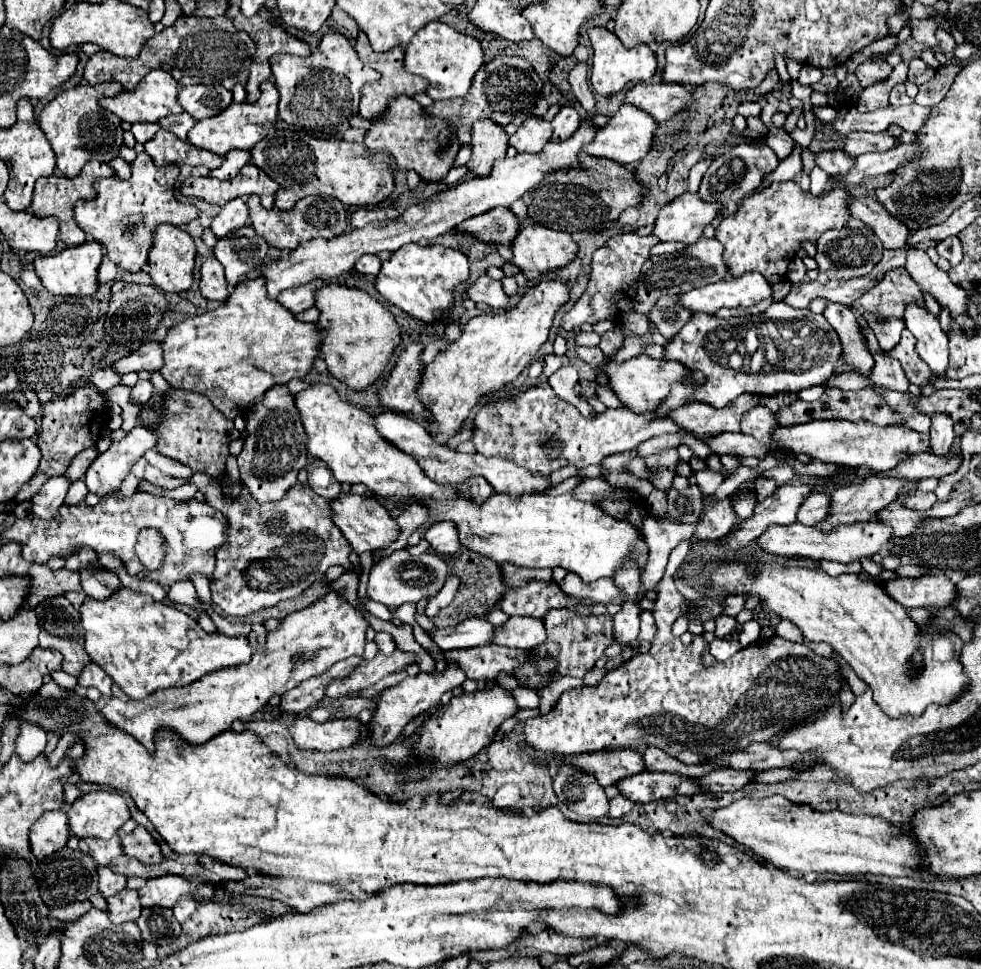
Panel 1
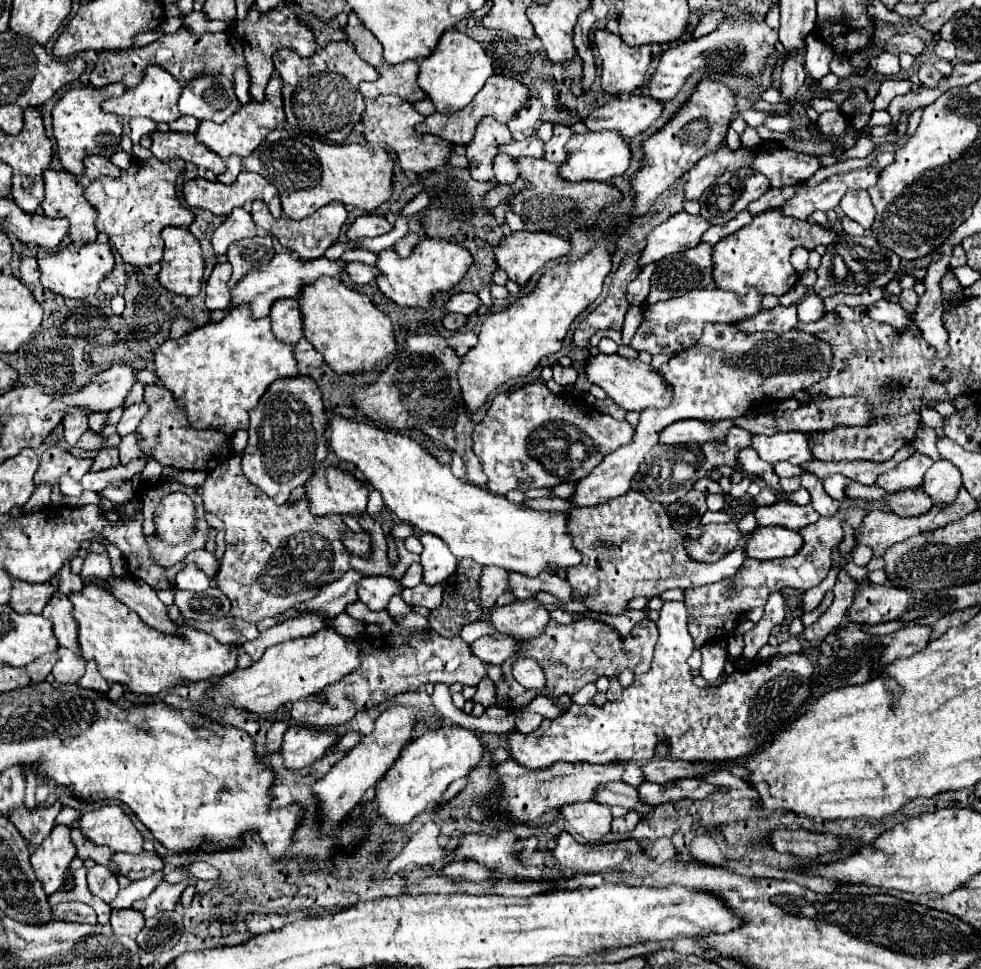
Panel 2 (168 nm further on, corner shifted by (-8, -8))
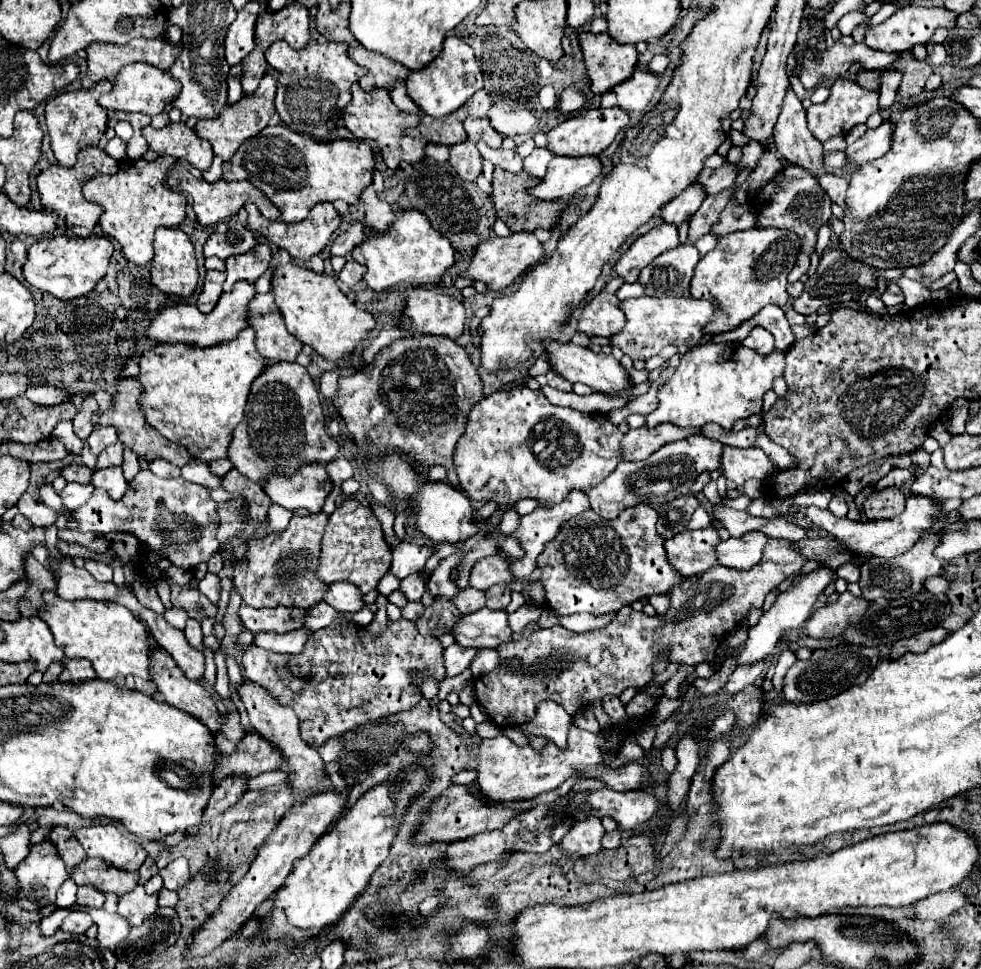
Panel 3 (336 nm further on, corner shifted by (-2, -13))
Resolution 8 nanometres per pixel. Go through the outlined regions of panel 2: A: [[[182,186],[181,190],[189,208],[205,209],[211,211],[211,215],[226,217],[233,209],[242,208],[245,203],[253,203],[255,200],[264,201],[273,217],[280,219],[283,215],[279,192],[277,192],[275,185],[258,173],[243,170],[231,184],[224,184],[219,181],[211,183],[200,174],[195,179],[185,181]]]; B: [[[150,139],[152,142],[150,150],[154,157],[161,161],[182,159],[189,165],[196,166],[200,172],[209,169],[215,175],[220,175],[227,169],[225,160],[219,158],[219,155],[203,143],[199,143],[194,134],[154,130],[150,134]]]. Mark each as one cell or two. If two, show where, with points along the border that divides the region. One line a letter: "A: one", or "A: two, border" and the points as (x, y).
A: one
B: one

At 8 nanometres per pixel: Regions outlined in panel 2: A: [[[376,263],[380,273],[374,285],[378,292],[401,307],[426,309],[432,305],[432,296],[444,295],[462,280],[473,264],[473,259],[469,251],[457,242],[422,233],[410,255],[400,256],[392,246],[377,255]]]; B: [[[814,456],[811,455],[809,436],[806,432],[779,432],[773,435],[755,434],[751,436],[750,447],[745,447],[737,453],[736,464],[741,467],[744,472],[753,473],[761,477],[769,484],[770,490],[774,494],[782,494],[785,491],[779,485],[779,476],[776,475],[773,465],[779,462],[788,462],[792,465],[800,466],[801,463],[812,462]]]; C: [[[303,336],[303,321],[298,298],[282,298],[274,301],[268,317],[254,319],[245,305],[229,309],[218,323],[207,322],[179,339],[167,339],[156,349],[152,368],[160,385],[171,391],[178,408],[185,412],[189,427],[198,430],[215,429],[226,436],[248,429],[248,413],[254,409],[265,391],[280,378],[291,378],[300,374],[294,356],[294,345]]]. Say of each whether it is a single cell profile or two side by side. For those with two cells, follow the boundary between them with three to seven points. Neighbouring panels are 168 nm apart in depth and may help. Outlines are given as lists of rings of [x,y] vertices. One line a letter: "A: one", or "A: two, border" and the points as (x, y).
A: one
B: two, border (750, 447), (763, 460), (772, 465)
C: two, border (268, 315), (272, 334), (279, 340), (293, 345)

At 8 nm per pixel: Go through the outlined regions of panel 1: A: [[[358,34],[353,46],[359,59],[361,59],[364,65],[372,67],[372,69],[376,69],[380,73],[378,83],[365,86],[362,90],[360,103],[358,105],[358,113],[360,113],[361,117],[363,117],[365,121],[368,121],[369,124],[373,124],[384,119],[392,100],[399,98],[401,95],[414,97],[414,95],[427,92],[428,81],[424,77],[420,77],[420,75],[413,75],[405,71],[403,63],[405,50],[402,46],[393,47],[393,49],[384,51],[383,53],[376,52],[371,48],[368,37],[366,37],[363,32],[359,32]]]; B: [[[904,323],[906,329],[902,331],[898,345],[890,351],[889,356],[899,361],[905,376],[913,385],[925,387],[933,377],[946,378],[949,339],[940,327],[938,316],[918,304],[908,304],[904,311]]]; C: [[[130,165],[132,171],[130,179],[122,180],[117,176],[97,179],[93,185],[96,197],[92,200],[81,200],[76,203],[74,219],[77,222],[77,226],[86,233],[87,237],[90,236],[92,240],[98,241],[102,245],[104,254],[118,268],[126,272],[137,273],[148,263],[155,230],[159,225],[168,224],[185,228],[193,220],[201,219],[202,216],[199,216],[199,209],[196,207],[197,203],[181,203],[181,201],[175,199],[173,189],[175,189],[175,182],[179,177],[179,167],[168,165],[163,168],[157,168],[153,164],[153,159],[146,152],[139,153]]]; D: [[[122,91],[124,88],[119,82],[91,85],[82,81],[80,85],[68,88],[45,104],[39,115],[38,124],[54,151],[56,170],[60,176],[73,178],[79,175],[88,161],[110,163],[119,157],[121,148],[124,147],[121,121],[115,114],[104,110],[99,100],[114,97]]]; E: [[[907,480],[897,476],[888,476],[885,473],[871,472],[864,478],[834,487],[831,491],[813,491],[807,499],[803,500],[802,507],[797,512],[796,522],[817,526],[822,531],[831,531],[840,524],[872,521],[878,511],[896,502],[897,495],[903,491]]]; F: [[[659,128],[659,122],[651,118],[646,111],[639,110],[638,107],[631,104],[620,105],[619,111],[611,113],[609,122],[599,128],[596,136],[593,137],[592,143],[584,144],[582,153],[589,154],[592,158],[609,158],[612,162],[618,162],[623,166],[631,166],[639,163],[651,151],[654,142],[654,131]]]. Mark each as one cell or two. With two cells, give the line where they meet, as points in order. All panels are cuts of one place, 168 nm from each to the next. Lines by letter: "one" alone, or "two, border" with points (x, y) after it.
A: one
B: two, border (906, 327), (915, 340), (915, 349), (918, 356), (933, 376)
C: one
D: one
E: two, border (830, 491), (830, 507), (827, 510), (827, 516), (816, 525)
F: one

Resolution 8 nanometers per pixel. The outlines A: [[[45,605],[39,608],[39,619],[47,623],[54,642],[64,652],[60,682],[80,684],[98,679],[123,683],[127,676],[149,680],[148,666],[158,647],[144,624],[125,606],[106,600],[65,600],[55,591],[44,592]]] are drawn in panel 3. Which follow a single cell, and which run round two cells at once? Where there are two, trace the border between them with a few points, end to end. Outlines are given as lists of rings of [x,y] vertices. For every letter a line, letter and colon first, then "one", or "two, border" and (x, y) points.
A: two, border (64, 657), (66, 656), (71, 659), (84, 657), (91, 664), (98, 678)

